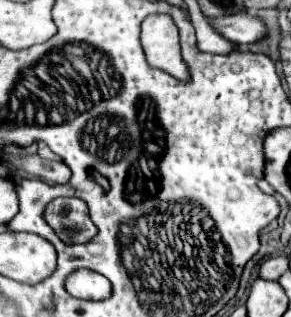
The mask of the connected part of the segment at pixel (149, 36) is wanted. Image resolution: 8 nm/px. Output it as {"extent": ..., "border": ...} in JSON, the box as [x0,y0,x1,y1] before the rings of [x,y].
{"extent":[140,16,188,80],"border":[[[148,16],[142,22],[140,38],[150,66],[176,76],[178,80],[188,80],[188,66],[181,56],[179,31],[170,16]]]}

